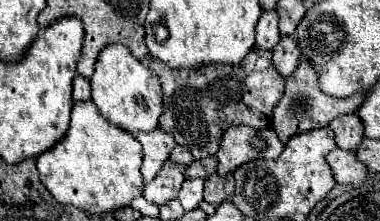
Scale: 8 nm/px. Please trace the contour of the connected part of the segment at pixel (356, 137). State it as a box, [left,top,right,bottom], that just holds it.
[329,114,363,150]

